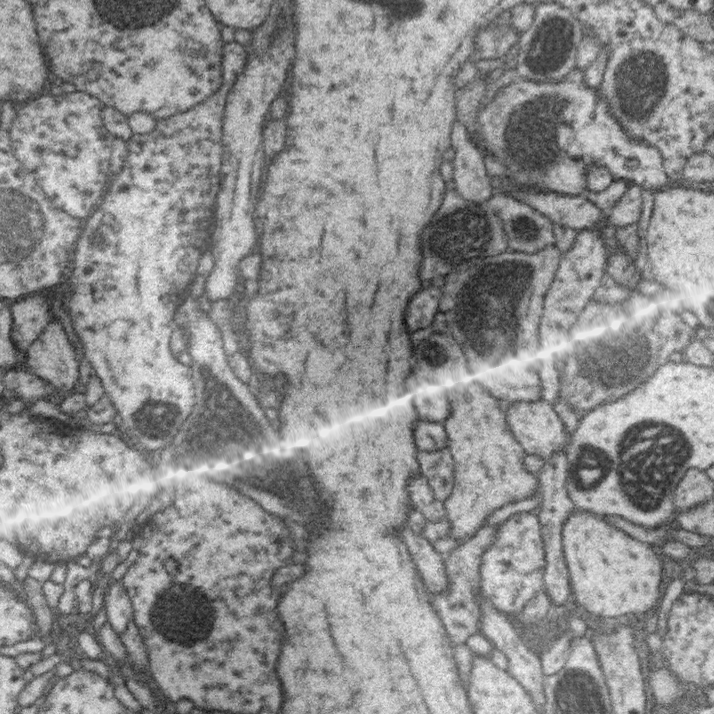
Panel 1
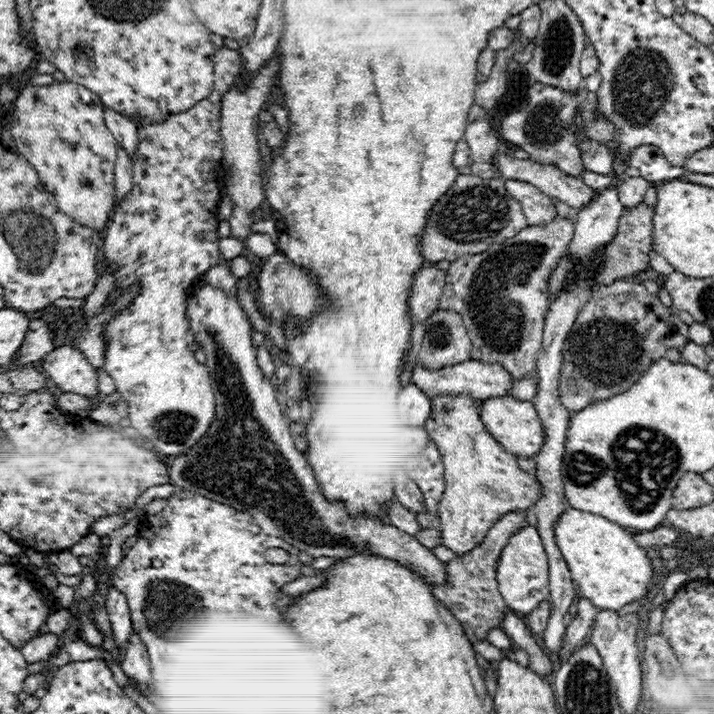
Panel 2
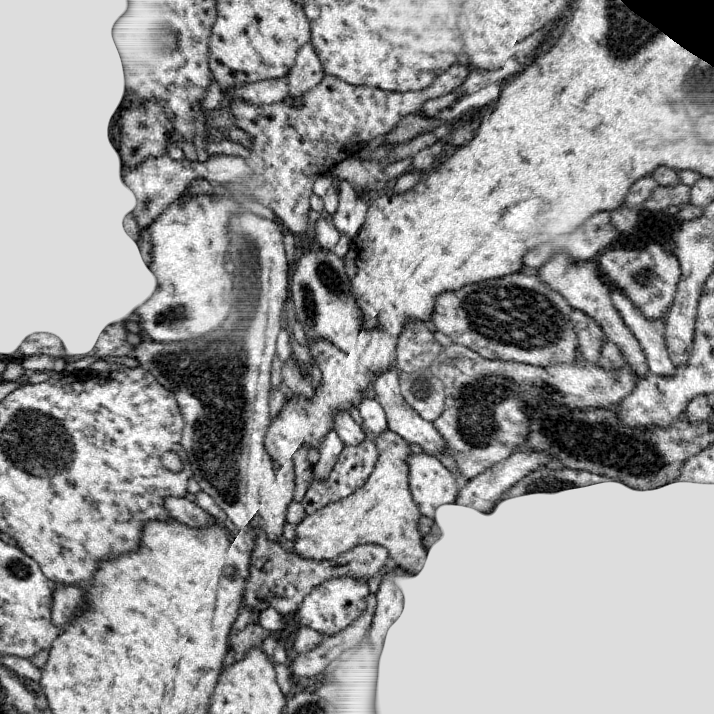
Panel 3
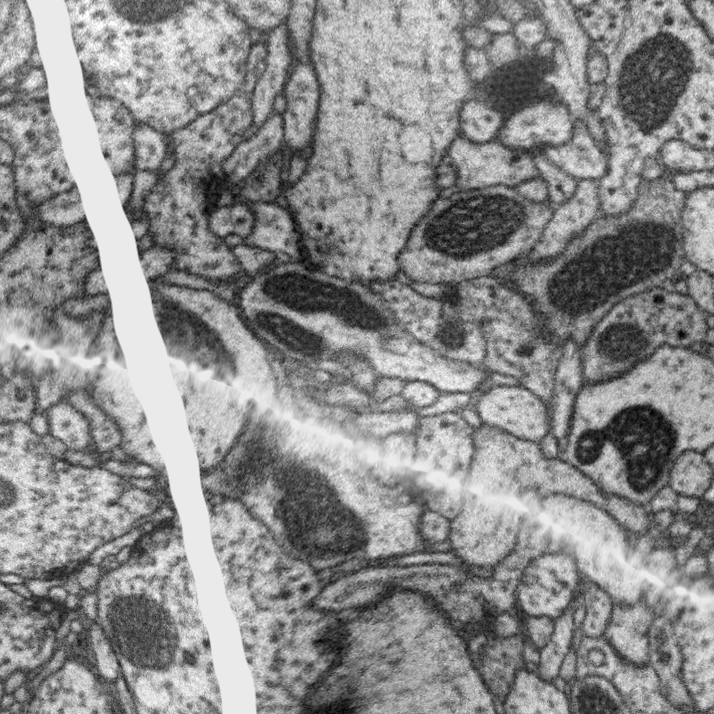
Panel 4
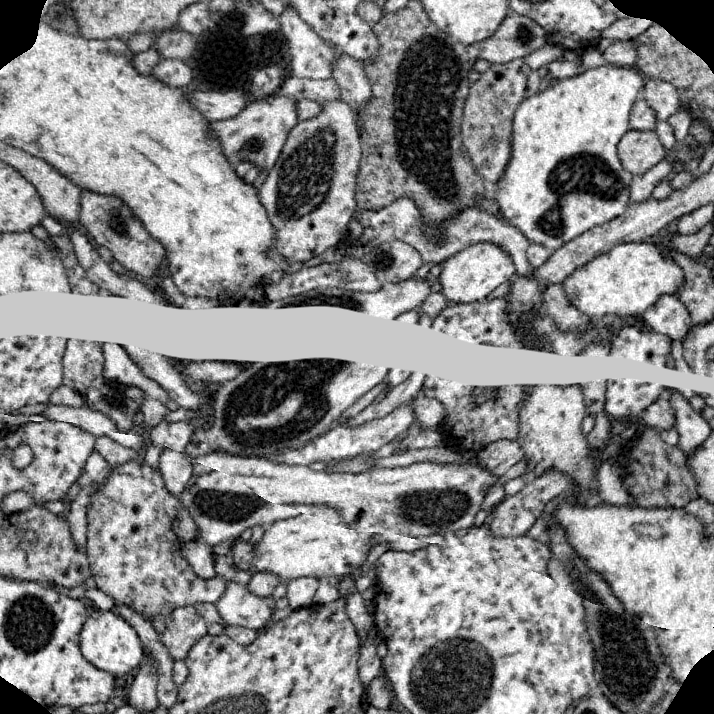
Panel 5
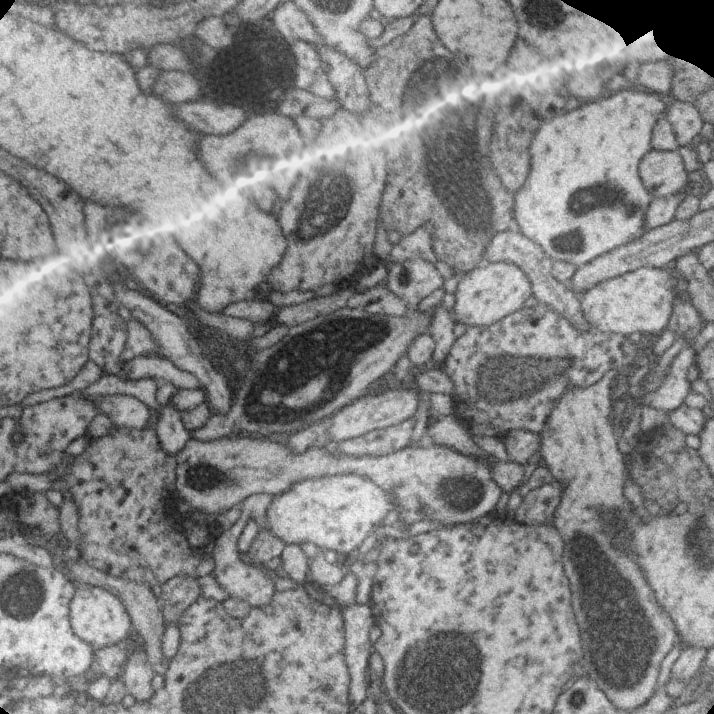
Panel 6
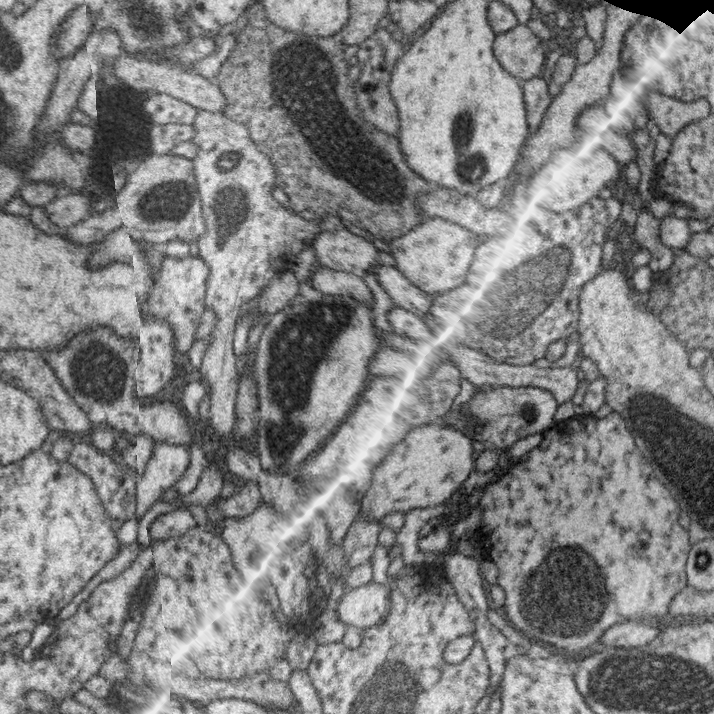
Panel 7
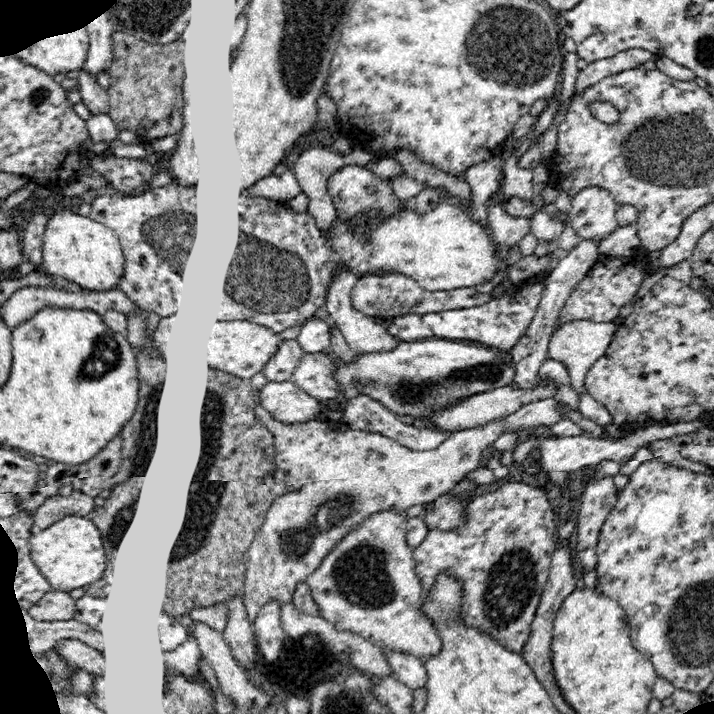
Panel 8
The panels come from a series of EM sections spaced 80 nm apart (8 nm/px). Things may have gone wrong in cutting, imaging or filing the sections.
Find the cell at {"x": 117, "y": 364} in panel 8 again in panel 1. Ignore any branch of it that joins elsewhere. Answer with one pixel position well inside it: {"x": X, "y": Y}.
{"x": 695, "y": 418}

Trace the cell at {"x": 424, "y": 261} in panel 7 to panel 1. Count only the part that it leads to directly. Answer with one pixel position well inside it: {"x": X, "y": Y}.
{"x": 541, "y": 432}

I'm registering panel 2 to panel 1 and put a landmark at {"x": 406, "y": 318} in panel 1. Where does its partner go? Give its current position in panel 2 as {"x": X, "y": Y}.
{"x": 418, "y": 295}

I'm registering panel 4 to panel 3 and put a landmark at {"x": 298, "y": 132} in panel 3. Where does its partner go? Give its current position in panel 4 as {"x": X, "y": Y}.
{"x": 171, "y": 193}

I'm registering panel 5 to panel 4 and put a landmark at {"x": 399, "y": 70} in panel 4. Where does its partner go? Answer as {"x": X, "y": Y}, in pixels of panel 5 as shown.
{"x": 137, "y": 133}

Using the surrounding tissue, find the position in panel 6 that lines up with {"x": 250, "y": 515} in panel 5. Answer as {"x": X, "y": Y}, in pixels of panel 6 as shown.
{"x": 245, "y": 486}

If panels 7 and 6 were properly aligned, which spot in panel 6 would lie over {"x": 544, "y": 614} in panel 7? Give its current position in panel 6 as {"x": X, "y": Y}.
{"x": 412, "y": 687}

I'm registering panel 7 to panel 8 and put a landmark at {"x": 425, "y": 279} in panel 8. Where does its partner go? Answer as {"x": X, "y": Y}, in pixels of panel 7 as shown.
{"x": 426, "y": 429}

